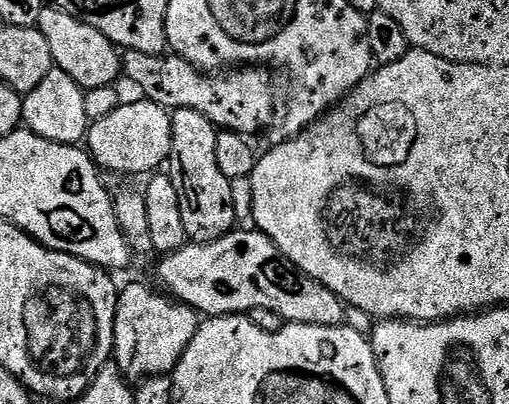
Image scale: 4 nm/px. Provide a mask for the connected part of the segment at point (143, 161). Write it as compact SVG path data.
M137 99L119 103L112 115L89 122L84 138L85 148L99 170L110 173L153 174L169 162L172 147L171 110L155 101Z

